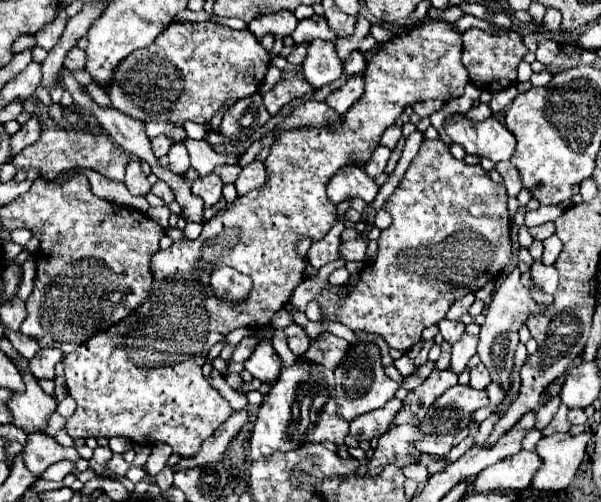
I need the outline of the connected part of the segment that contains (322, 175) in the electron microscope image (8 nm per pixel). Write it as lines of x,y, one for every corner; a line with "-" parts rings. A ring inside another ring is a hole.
442,21
422,23
412,31
378,47
368,57
364,73
364,99
360,99
360,103
356,103
356,107
352,107
352,111
344,115
344,125
338,131
316,127
298,127
286,131
270,149
270,155
264,163
268,169
266,187
254,189
248,195
236,197
232,203
228,203
226,209
204,223
202,235
196,241
186,239
174,243
166,251
158,251
150,261
154,271
154,299
140,305
140,311
134,311
128,319
112,325
106,331
96,333
92,339
88,339
76,351
68,353
62,359
68,393
78,403
76,413
66,423
68,435
72,439
126,437
136,445
162,441
168,443
174,453
182,457
196,455
202,443
232,415
230,403
202,375
202,365
208,357
210,347
222,341
236,327
268,325
272,315
290,301
294,287
304,279
304,259
296,255
296,243
304,237
312,237
316,241
322,239
336,219
336,207
326,197
326,183
330,181
330,177
350,161
358,165
366,163
370,153
378,145
384,129
394,125
394,121
404,113
408,105
426,99
440,99
446,103
460,97
464,93
464,87
470,83
460,55
460,33
454,29
454,25
-
222,223
234,223
234,231
230,227
222,227
-
222,265
234,267
236,271
252,277
254,285
246,301
238,305
228,305
212,295
210,273

